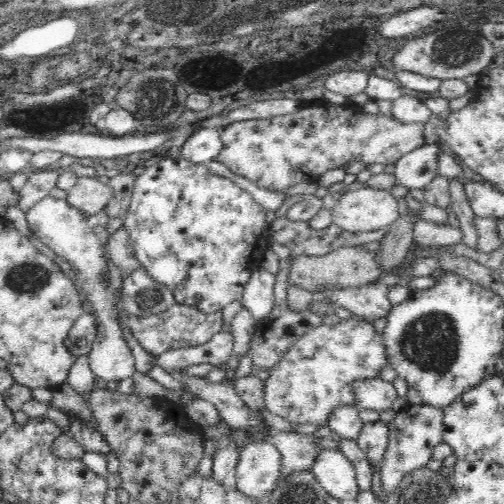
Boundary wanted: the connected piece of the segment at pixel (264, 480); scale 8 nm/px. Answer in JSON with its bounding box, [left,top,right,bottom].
[236,441,281,500]

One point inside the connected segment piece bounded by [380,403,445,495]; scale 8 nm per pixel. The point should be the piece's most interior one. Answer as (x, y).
(414, 433)

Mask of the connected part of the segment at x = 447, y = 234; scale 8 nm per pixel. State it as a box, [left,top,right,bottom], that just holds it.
[413,216,462,247]

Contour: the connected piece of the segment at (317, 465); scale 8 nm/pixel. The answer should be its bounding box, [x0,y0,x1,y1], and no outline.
[312,448,360,500]

